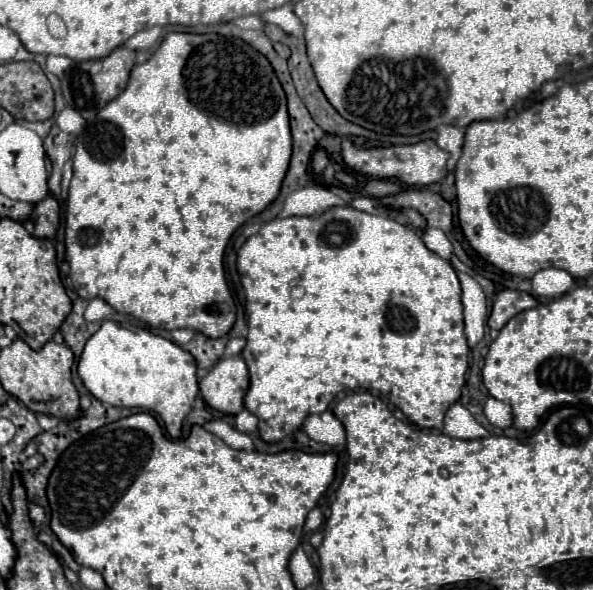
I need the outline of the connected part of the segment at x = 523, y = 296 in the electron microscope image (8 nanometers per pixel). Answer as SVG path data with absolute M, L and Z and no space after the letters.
M501 290L493 302L493 310L491 310L487 324L489 324L489 328L501 330L507 324L507 320L511 320L515 314L535 308L535 306L537 306L537 300L527 292Z

